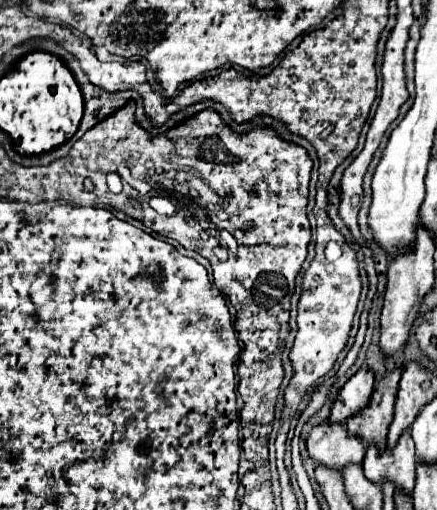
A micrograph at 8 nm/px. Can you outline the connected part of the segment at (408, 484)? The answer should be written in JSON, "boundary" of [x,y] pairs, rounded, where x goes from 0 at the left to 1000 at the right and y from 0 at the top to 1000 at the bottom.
{"boundary":[[[929,841],[915,853],[915,865],[902,880],[879,880],[879,888],[860,888],[851,873],[842,873],[833,904],[833,931],[847,943],[874,947],[879,939],[892,939],[929,967],[943,967],[947,959],[947,920],[952,920],[952,892],[938,845]]]}

